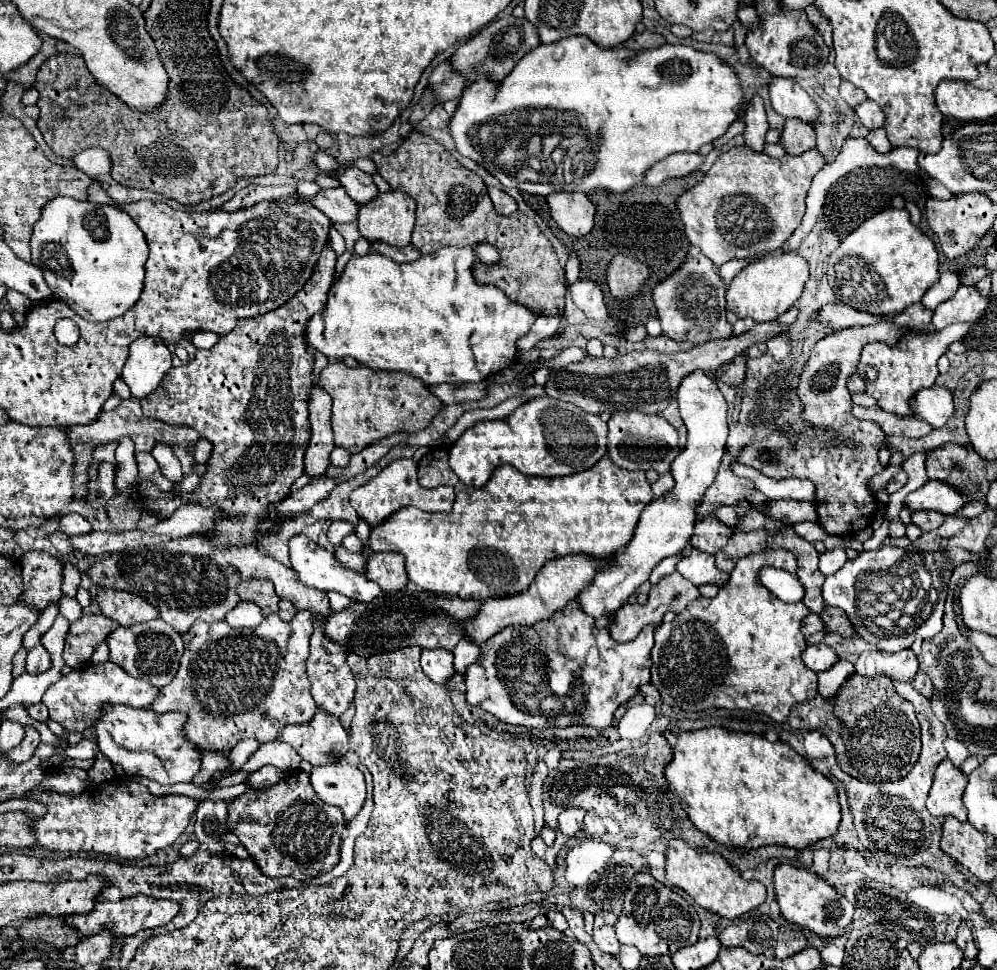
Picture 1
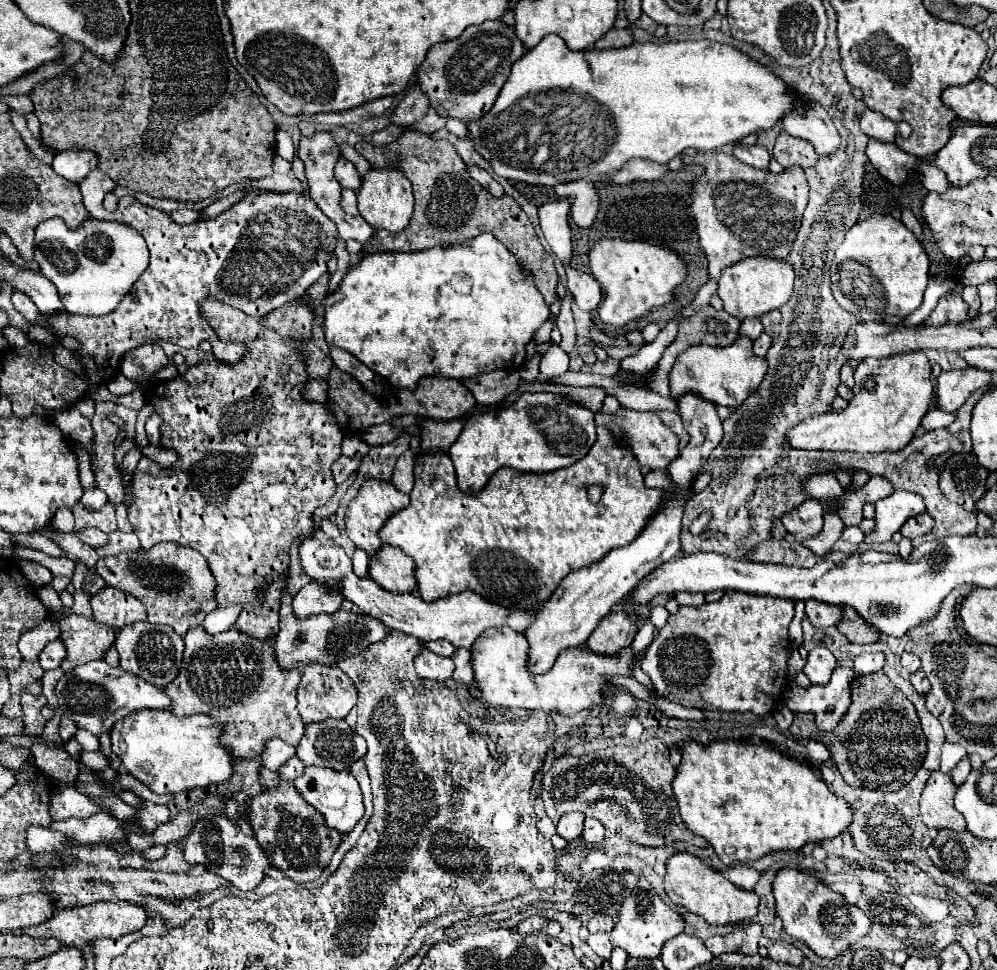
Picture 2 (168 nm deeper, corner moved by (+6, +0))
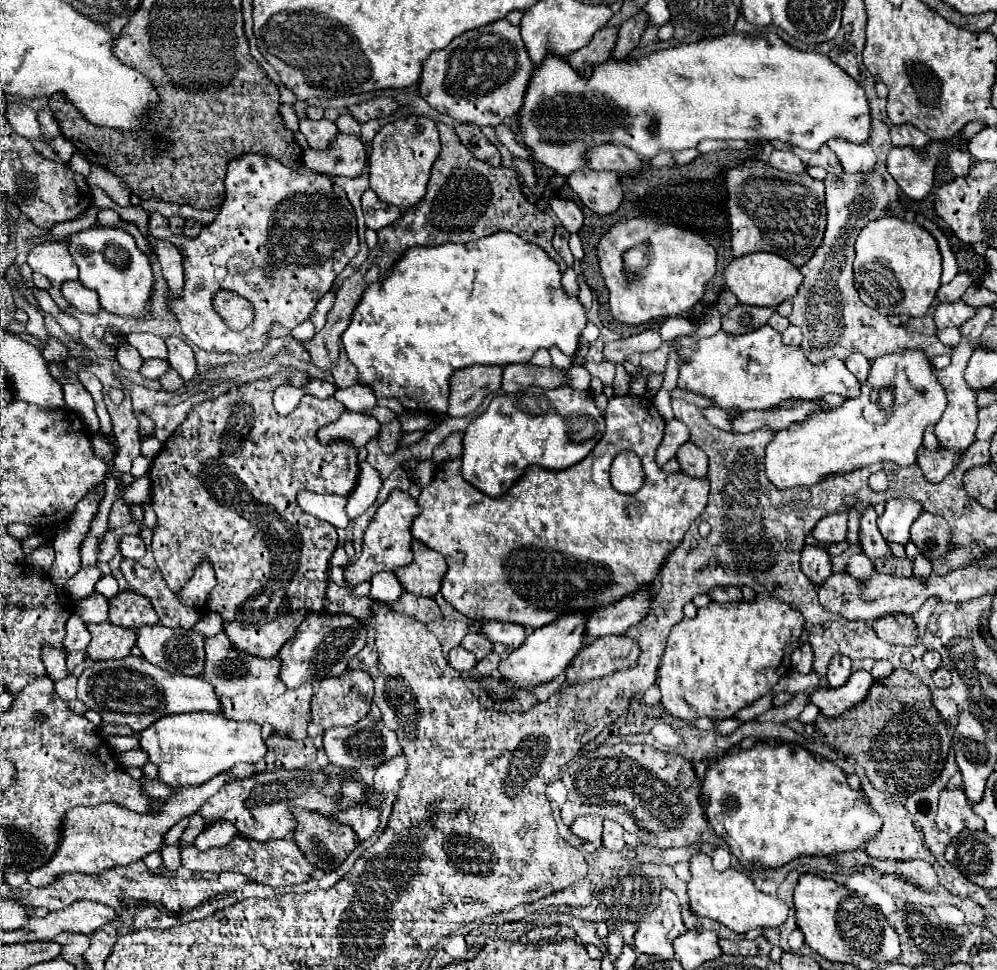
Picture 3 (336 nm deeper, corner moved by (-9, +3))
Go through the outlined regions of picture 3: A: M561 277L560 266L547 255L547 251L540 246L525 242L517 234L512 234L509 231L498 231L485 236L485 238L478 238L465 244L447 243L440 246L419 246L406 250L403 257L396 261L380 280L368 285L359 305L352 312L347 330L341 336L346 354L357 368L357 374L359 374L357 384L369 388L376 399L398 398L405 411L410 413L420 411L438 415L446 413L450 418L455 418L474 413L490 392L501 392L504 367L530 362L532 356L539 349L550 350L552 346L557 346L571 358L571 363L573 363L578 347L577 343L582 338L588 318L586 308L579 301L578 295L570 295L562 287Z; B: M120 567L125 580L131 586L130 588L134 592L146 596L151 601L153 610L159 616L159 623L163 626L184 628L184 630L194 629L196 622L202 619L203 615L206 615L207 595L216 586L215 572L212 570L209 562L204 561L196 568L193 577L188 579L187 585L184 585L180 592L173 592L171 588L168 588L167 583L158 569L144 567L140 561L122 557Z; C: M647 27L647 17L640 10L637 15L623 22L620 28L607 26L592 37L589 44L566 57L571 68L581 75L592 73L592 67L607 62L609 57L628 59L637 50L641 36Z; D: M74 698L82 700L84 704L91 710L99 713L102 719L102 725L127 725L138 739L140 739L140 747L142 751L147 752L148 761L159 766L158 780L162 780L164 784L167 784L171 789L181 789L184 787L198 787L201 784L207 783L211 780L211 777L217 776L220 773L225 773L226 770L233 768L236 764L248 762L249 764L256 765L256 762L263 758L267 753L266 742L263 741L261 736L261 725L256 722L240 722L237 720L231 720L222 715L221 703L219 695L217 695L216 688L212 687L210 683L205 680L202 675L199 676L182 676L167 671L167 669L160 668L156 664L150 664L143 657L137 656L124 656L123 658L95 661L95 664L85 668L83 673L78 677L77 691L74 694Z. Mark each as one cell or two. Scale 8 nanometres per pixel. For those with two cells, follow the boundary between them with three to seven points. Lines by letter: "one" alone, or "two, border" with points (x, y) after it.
A: two, border (503, 367), (474, 365), (458, 370), (450, 378), (450, 396), (446, 413)
B: one
C: two, border (620, 28), (617, 32), (615, 43), (610, 50), (611, 56)
D: two, border (221, 713), (191, 711), (163, 715), (137, 736)

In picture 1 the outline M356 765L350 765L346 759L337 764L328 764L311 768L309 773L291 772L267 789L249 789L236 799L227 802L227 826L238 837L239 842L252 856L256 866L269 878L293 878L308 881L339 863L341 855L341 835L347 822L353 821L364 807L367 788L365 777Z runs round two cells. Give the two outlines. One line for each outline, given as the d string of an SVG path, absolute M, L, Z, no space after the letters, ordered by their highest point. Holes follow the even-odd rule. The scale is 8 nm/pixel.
M342 759L337 764L311 768L309 772L310 784L314 788L315 795L318 795L323 803L342 810L343 818L347 822L353 821L358 816L366 801L365 777L358 769L356 765L350 765L346 759Z
M291 772L276 784L267 789L249 789L236 799L227 802L227 826L230 832L238 837L239 842L252 856L256 866L269 878L293 878L308 881L327 871L331 871L339 863L341 855L341 835L345 831L347 821L342 810L328 805L315 795L311 787L309 773Z

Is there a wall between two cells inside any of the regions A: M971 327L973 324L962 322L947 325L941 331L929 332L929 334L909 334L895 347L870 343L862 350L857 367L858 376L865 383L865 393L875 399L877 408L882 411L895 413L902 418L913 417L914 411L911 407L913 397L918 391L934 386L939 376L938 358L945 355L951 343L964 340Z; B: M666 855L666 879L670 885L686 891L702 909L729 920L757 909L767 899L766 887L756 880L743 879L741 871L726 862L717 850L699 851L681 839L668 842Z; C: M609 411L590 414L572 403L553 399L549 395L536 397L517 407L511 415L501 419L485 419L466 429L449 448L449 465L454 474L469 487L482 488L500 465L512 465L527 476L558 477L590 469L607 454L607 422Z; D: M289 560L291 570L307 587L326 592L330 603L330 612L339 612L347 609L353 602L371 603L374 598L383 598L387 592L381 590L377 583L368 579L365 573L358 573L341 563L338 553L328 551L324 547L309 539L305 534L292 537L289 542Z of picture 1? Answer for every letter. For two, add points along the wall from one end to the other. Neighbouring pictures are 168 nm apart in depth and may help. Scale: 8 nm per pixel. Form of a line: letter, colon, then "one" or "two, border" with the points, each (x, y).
A: one
B: one
C: one
D: two, border (327, 593), (330, 590), (334, 590), (352, 600)

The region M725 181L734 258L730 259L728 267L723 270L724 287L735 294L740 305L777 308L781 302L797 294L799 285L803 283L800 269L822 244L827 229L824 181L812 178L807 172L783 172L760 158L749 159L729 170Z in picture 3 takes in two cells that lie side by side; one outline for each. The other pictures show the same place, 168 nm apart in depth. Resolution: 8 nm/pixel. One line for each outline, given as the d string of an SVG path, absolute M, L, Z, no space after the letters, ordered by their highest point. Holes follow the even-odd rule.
M760 158L736 166L726 172L728 190L728 214L730 220L731 249L734 257L754 252L772 252L778 254L801 269L822 244L827 229L827 209L824 181L812 178L807 172L794 174L778 170L763 162Z
M754 252L730 259L723 270L724 287L735 294L740 305L777 308L784 300L792 299L803 283L803 274L789 260L772 252Z

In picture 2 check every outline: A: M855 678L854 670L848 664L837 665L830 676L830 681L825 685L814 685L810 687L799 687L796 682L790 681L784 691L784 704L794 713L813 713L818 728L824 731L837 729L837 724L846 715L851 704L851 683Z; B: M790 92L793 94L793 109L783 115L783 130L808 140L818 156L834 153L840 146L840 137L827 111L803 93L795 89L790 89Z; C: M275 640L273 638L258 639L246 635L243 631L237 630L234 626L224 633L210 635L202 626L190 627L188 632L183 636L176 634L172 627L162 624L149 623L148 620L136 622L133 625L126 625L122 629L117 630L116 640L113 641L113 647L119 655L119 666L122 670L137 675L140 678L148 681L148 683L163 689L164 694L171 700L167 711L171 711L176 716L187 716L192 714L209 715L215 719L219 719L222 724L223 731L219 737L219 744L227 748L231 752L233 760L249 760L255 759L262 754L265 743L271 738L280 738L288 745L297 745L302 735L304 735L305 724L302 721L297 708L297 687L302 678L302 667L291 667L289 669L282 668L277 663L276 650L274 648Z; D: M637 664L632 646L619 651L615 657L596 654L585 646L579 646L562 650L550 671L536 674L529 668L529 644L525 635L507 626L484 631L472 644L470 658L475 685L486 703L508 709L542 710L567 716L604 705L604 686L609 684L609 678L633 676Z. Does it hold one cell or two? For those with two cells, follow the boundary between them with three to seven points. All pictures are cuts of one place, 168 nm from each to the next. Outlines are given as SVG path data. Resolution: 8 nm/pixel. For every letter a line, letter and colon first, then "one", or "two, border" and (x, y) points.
A: one
B: one
C: two, border (183, 636), (182, 655), (176, 678), (162, 688)
D: one

